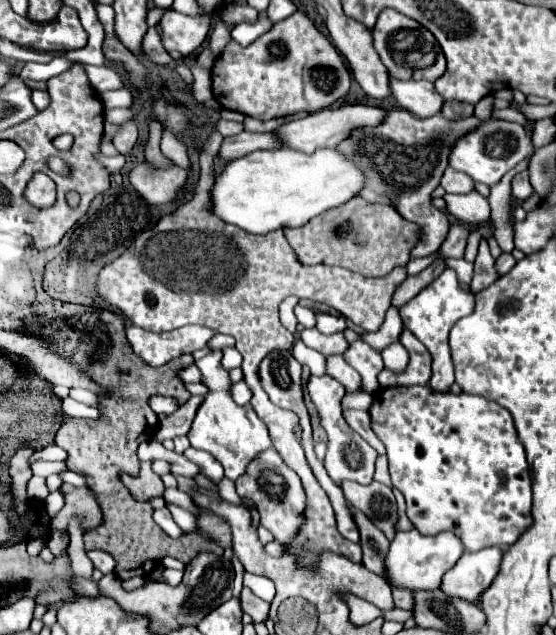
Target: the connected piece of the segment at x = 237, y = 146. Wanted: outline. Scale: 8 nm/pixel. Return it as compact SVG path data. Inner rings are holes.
M241 132L237 136L225 138L221 148L219 148L219 158L223 162L231 162L235 158L241 158L245 154L251 154L255 150L273 150L279 148L279 140L275 138L273 132L267 134L251 134L251 132Z

